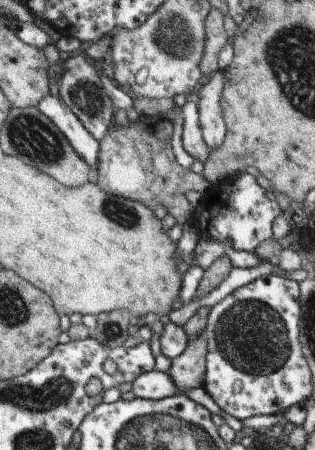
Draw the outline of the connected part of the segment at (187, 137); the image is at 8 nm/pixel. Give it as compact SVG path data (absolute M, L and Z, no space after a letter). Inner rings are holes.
M189 97L188 101L182 105L181 113L183 113L183 125L181 133L181 143L185 150L185 153L192 157L193 161L199 161L203 163L209 155L209 147L205 145L205 141L202 138L199 131L197 106Z

